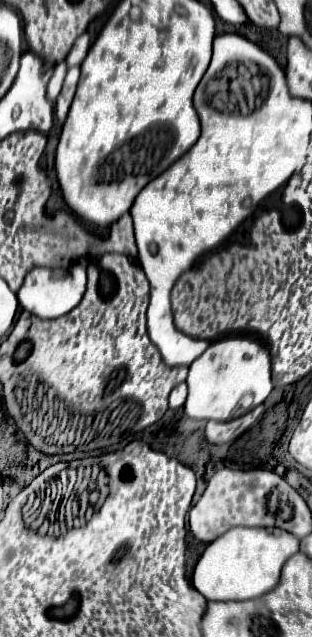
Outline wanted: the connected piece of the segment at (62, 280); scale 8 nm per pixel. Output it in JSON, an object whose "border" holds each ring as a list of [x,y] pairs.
{"border":[[[76,264],[72,266],[70,270],[60,270],[60,268],[54,268],[54,270],[48,270],[48,268],[34,268],[22,288],[18,290],[18,302],[24,310],[36,314],[38,318],[58,318],[58,316],[64,316],[68,314],[72,308],[76,308],[82,300],[82,294],[86,290],[86,270],[84,266]]]}

